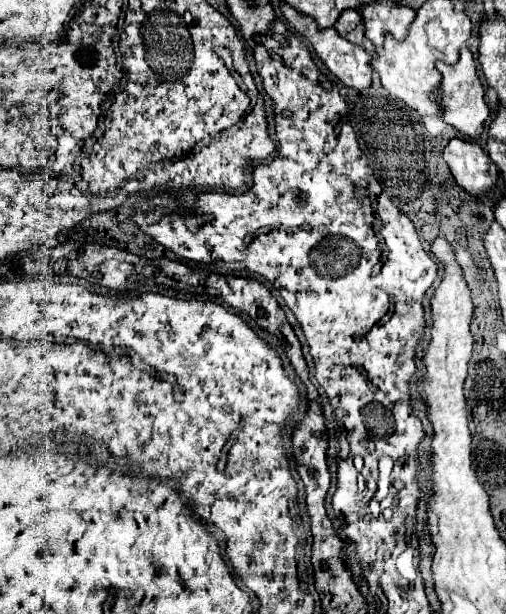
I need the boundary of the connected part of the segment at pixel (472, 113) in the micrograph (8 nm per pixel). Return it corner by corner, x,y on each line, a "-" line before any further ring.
463,48
459,62
453,64
453,66
449,66
445,62
439,62
439,72
443,74
443,80
441,80
439,90
435,92
435,98
437,98
437,102
441,104
441,110
443,110
441,118
447,124
451,124
453,128
457,128
463,136
477,138
483,132
483,122
489,116
489,108
487,108
485,98
483,98
485,94
483,94
481,80
477,76
473,54
467,48

